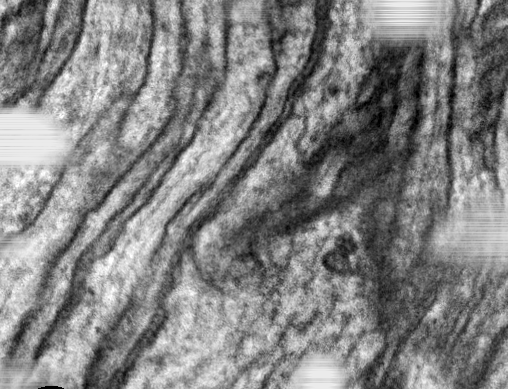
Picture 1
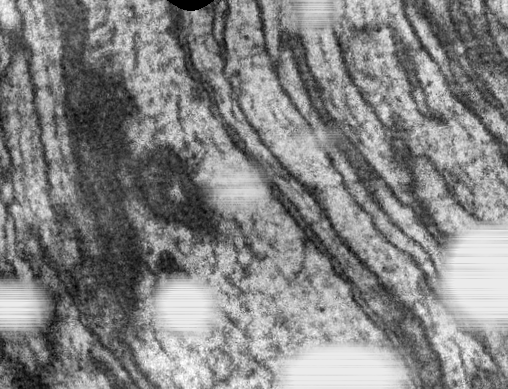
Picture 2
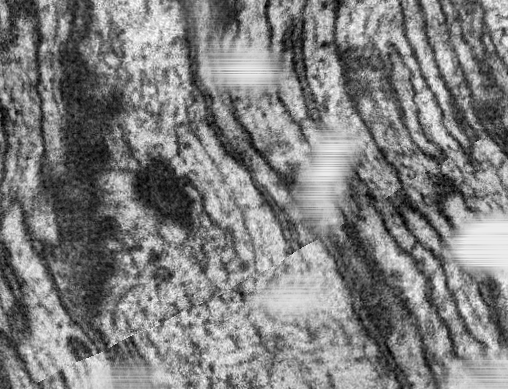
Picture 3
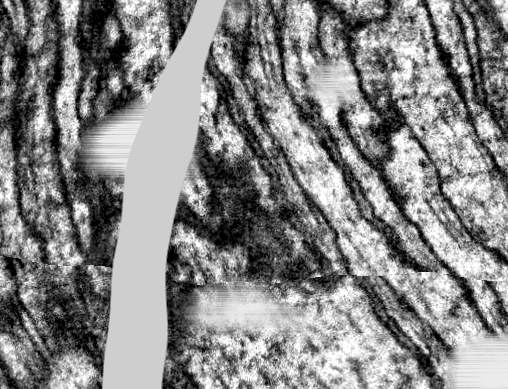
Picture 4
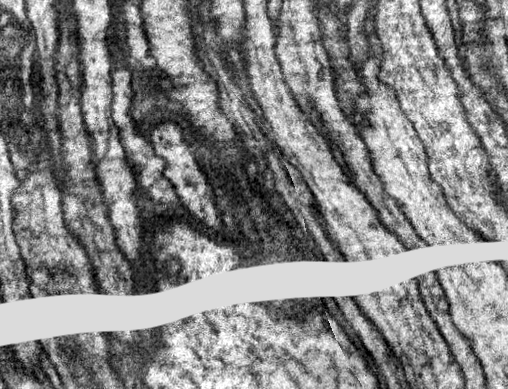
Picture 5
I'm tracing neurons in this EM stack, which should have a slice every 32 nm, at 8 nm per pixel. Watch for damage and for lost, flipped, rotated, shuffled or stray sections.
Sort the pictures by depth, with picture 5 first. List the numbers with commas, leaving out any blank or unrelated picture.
5, 4, 1, 2, 3

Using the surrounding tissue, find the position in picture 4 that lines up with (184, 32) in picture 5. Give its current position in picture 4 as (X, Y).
(159, 18)

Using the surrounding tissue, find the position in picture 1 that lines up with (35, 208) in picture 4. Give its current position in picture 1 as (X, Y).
(432, 203)

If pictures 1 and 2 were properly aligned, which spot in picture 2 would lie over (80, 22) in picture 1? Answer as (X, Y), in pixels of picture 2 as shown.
(409, 12)

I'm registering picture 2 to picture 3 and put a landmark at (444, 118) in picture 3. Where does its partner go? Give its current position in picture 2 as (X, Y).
(450, 85)

